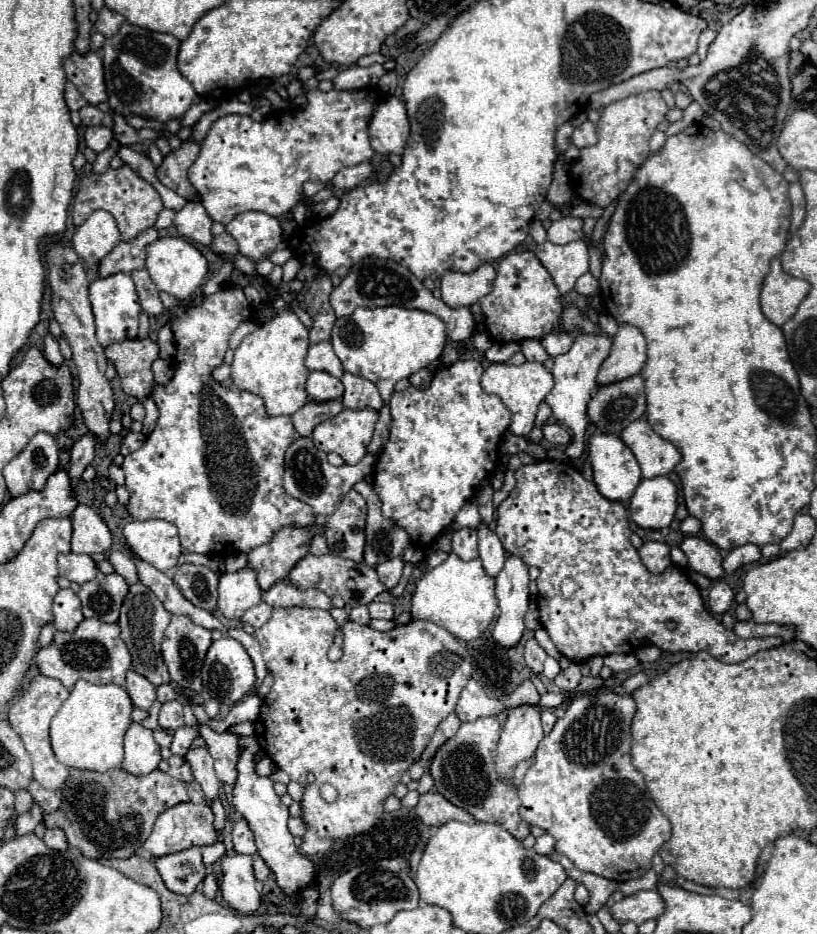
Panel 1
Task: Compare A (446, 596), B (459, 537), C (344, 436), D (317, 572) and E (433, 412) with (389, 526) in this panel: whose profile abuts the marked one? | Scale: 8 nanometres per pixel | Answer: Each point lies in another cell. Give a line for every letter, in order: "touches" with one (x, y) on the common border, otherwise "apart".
A: apart
B: apart
C: apart
D: touches (368, 564)
E: touches (389, 517)

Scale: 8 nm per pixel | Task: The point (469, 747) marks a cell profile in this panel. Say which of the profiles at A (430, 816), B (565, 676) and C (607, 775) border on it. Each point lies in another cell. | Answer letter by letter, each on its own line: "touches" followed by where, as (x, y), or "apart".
A: touches (454, 804)
B: apart
C: touches (519, 807)

